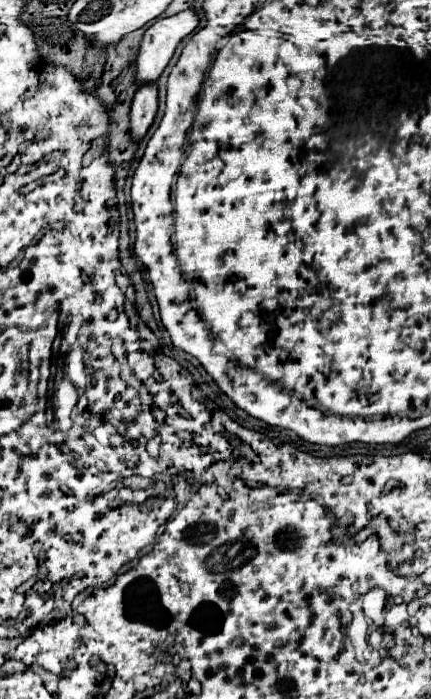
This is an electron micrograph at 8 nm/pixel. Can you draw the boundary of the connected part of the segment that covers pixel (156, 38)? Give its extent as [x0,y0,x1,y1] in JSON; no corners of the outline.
[135,9,199,83]

